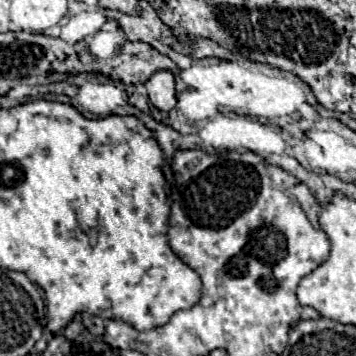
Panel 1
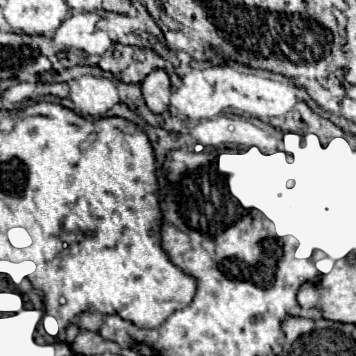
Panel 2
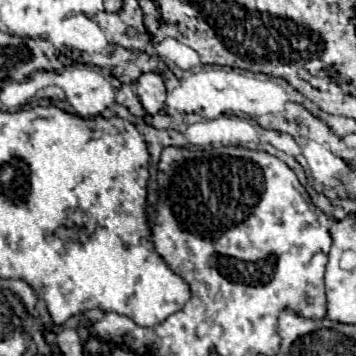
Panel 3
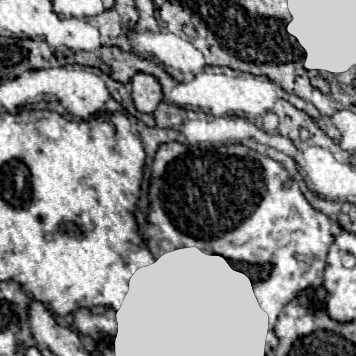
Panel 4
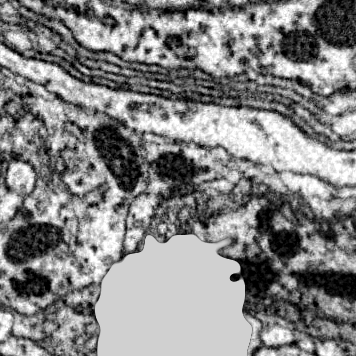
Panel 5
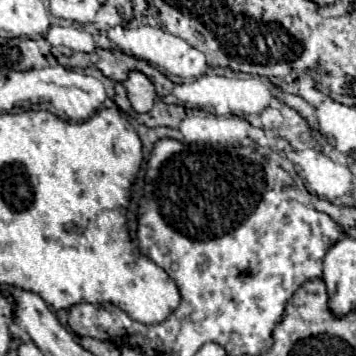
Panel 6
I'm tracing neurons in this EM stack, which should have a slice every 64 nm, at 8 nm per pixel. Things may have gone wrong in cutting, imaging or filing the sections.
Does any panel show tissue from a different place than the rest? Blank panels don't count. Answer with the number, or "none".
5

